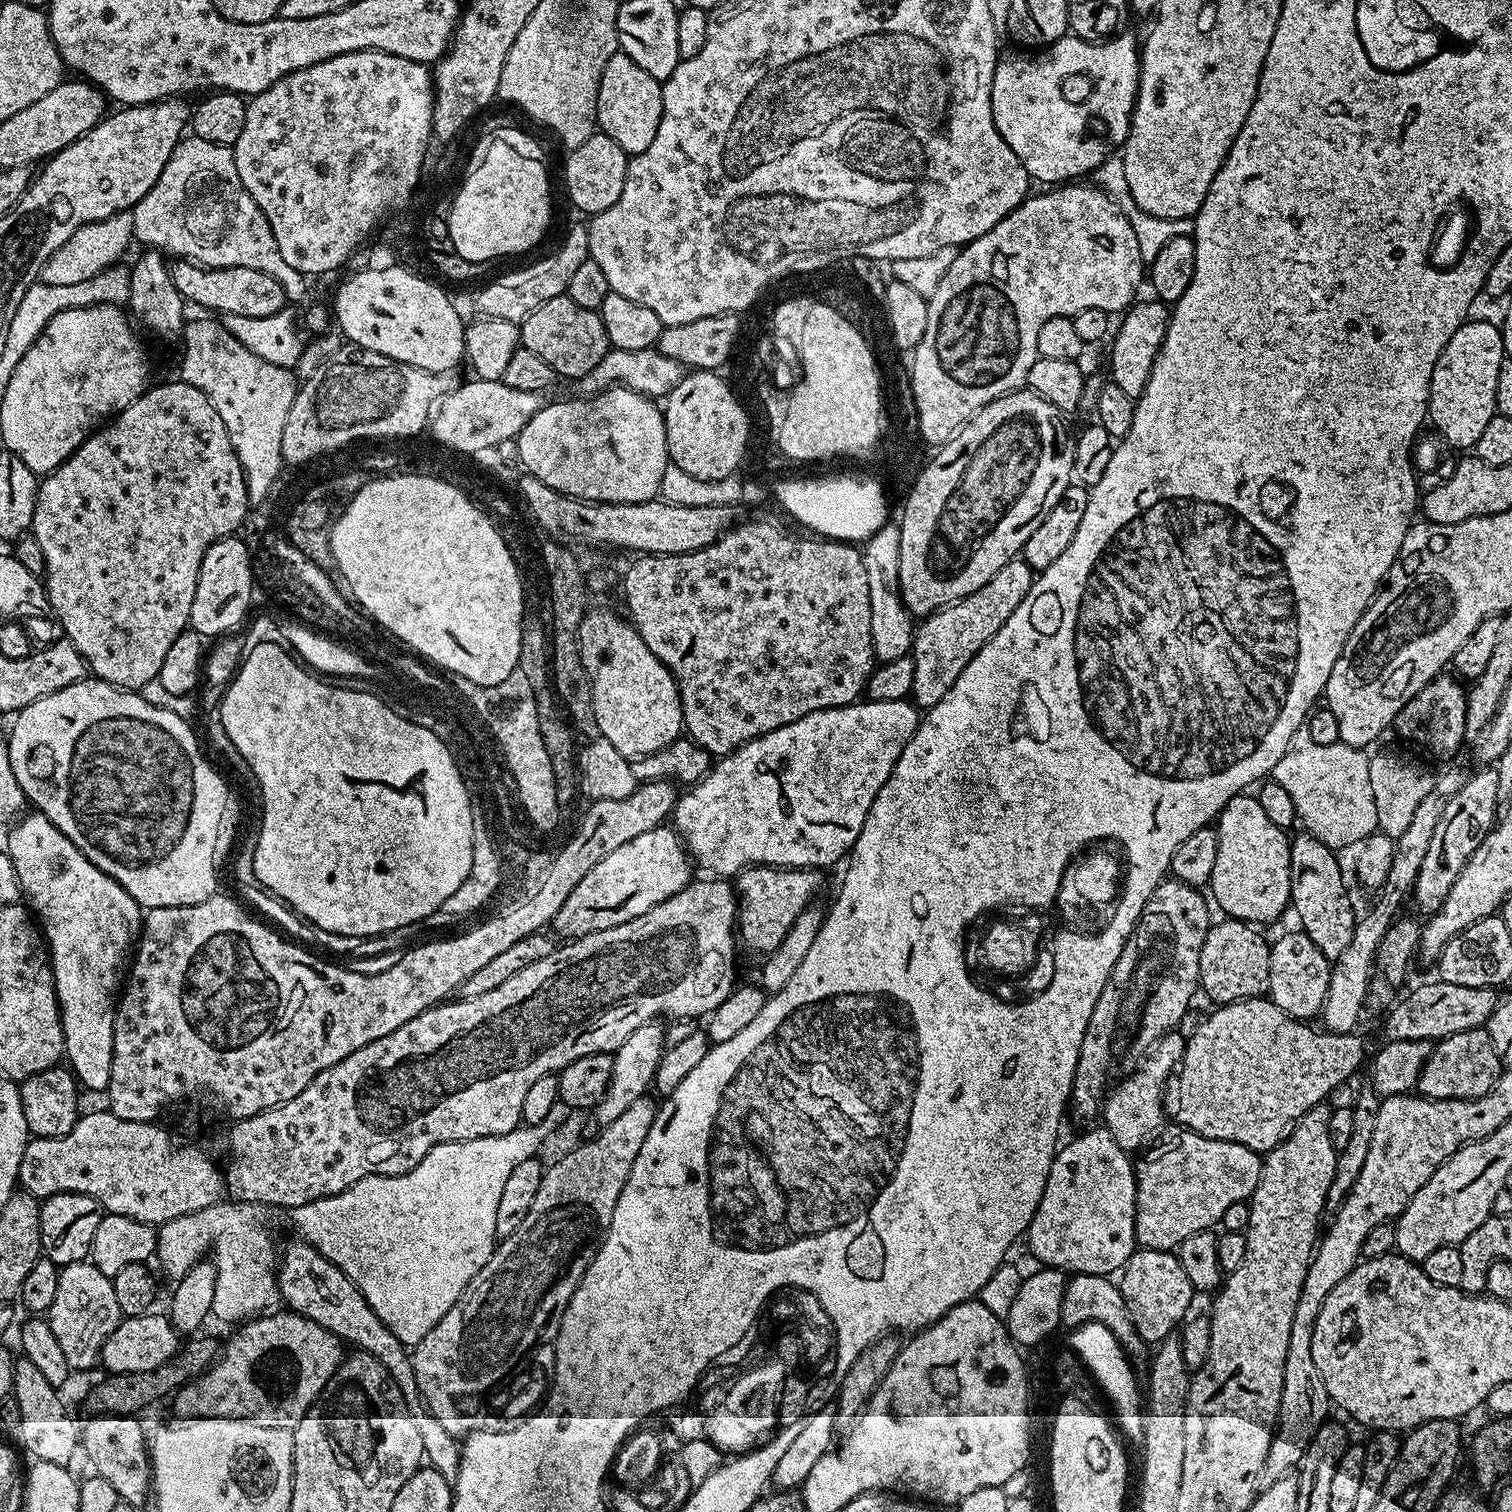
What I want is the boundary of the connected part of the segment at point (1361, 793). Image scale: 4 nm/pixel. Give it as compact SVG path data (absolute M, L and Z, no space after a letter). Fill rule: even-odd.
M1307 727L1300 728L1290 742L1288 752L1274 766L1271 775L1294 798L1297 817L1304 820L1303 827L1333 850L1341 850L1347 844L1359 845L1369 835L1377 831L1374 795L1370 790L1370 759L1367 751L1352 748L1349 744L1318 745L1314 742Z

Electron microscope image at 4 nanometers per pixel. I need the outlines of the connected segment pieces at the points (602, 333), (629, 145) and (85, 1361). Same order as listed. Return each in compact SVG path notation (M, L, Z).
M567 296L550 298L538 306L520 324L520 343L526 350L534 350L538 358L550 362L557 377L579 378L590 374L610 350L606 330L600 321L599 311L583 308Z
M617 50L606 62L600 75L600 85L596 95L596 122L599 131L609 136L629 157L642 154L650 142L654 142L654 134L658 134L658 122L662 122L661 81L655 80L634 58Z
M88 1260L63 1265L58 1292L48 1307L46 1319L50 1330L54 1330L54 1338L58 1338L58 1346L62 1346L62 1354L66 1354L69 1369L97 1367L100 1348L122 1319L111 1276L102 1274L102 1270Z

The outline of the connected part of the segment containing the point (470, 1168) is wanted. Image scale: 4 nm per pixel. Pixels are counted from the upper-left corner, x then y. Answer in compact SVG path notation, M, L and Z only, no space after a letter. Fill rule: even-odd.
M557 1103L542 1122L521 1126L501 1136L487 1136L477 1140L455 1140L432 1148L406 1174L401 1176L367 1176L352 1188L303 1204L291 1213L301 1237L313 1248L334 1262L354 1282L354 1286L366 1298L366 1302L404 1343L415 1346L434 1330L434 1326L458 1302L466 1286L486 1266L490 1254L496 1248L496 1215L498 1198L502 1198L502 1186L510 1178L510 1170L518 1162L531 1160L544 1144L544 1139L570 1116L570 1110Z

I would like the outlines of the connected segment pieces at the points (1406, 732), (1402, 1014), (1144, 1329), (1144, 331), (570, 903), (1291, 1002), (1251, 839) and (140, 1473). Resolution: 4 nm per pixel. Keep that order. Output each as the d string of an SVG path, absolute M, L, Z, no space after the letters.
M1441 674L1433 678L1418 694L1414 694L1402 706L1394 721L1397 732L1408 744L1429 752L1432 756L1441 756L1448 760L1466 743L1466 704L1468 693L1465 685L1455 680L1455 675Z
M1438 978L1416 987L1391 1010L1384 1024L1383 1041L1438 1042L1450 1034L1480 1028L1487 1023L1497 1003L1498 994L1493 988L1459 986Z
M1137 1247L1119 1273L1118 1283L1122 1302L1126 1302L1126 1310L1130 1314L1130 1322L1145 1345L1156 1346L1167 1341L1171 1337L1168 1335L1172 1331L1173 1335L1189 1315L1188 1307L1192 1304L1194 1289L1175 1251Z
M1155 298L1141 299L1133 303L1119 317L1120 325L1115 325L1114 335L1111 337L1112 349L1108 352L1108 372L1110 382L1122 390L1133 402L1139 400L1146 382L1150 378L1150 370L1154 366L1154 358L1158 350L1164 345L1166 330L1168 329L1169 305L1163 304Z
M671 827L646 830L646 834L630 838L626 846L610 850L610 854L606 854L606 858L570 890L570 898L566 898L556 915L555 931L561 937L575 938L598 930L610 930L610 926L622 926L622 922L630 922L630 918L638 918L638 914L646 914L646 910L658 906L658 902L666 902L666 898L678 894L678 890L693 879L692 868L694 864L683 840Z
M1303 930L1288 932L1280 936L1270 944L1270 982L1268 983L1267 995L1279 1006L1286 1010L1295 1020L1311 1021L1311 1016L1319 1017L1324 1011L1326 994L1330 990L1330 974L1332 964L1310 942L1308 933Z
M1241 794L1230 798L1230 802L1226 802L1226 806L1220 811L1218 819L1215 821L1214 827L1216 829L1216 838L1218 840L1218 856L1214 858L1214 874L1212 875L1210 881L1210 889L1212 888L1211 899L1214 901L1216 899L1216 904L1218 907L1224 911L1223 915L1225 917L1234 920L1243 920L1253 926L1264 926L1260 924L1268 924L1271 920L1276 920L1280 915L1283 914L1284 908L1289 907L1292 898L1292 879L1290 878L1290 836L1287 831L1278 826L1274 826L1274 822L1270 822L1270 818L1262 810L1259 799L1255 795L1248 796L1252 794Z
M89 1415L89 1420L79 1425L78 1444L92 1463L91 1471L106 1478L114 1486L118 1498L133 1510L140 1510L150 1500L151 1461L150 1444L144 1440L144 1428L136 1416Z

